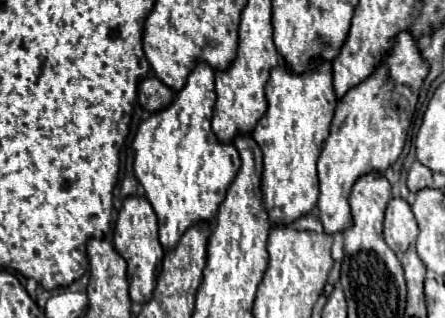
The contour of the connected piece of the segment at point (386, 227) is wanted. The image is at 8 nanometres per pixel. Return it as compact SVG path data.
M393 197L385 211L385 223L383 223L383 235L387 245L399 253L407 251L407 247L417 237L417 221L411 213L411 207L405 199Z

